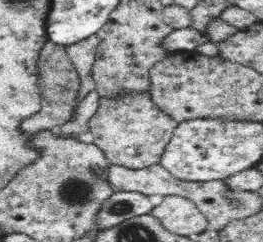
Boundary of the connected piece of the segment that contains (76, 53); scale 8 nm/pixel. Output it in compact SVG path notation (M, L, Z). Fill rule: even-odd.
M95 35L66 46L67 54L70 55L73 66L79 74L79 80L81 80L81 91L78 94L79 102L91 91L96 90L97 84L93 80L93 65L97 59L98 45L99 38Z

